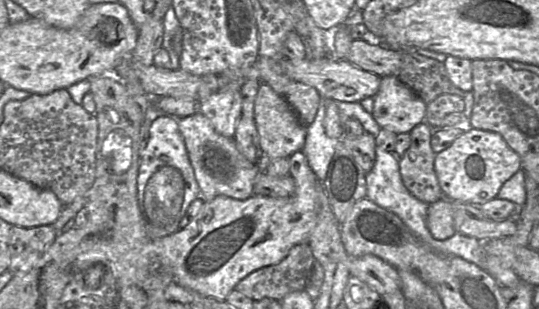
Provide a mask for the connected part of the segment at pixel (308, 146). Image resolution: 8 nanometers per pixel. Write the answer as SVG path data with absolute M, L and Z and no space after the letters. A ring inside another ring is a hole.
M326 101L318 107L316 116L307 128L306 142L302 149L308 163L319 180L324 180L339 138L329 137L324 128Z

